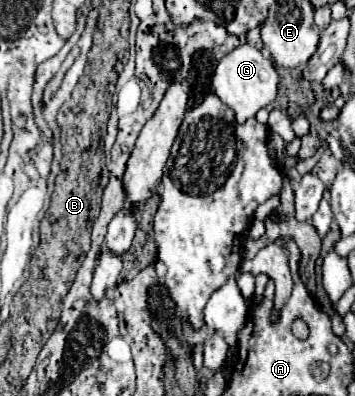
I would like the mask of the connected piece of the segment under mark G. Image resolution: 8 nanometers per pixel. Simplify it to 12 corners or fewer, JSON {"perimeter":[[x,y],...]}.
{"perimeter":[[259,49],[219,59],[211,89],[235,121],[277,97],[279,75]]}

